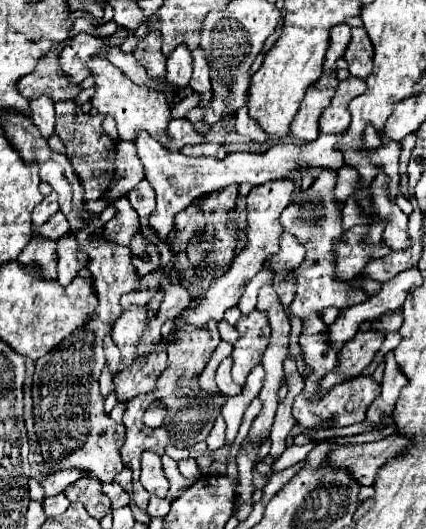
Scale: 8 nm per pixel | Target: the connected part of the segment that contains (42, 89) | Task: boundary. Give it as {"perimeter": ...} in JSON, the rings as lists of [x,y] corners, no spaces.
{"perimeter":[[[65,39],[63,43],[53,43],[51,51],[39,59],[37,69],[17,81],[17,89],[25,99],[35,99],[43,93],[49,95],[53,101],[75,99],[79,95],[81,85],[73,83],[59,71],[59,53],[67,45],[67,41],[69,39]]]}

